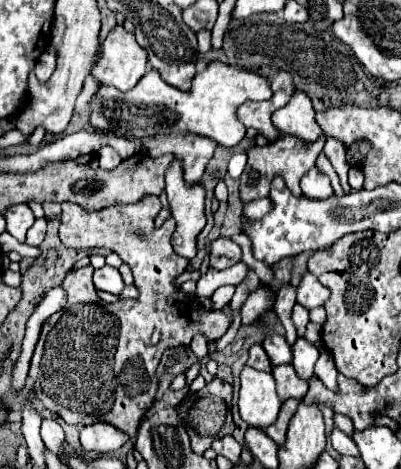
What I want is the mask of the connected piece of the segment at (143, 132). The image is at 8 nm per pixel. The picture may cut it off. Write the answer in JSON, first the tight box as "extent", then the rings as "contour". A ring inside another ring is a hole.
{"extent":[91,61,271,147],"contour":[[[211,61],[203,73],[197,73],[189,91],[165,83],[159,71],[151,69],[131,91],[125,93],[115,87],[101,85],[91,97],[91,125],[99,133],[113,133],[117,137],[139,141],[151,139],[157,133],[189,131],[211,137],[223,147],[235,147],[245,137],[245,127],[235,115],[237,107],[247,99],[263,101],[269,97],[271,87],[261,75],[221,61]]]}

